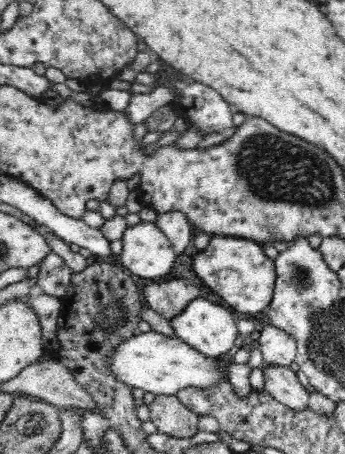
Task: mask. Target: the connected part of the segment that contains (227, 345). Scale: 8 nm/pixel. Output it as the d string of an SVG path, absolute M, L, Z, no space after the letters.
M202 296L192 299L180 315L170 319L170 326L174 328L174 335L188 343L196 351L213 358L226 355L235 345L236 335L238 335L236 323L237 321L230 310L214 304Z

